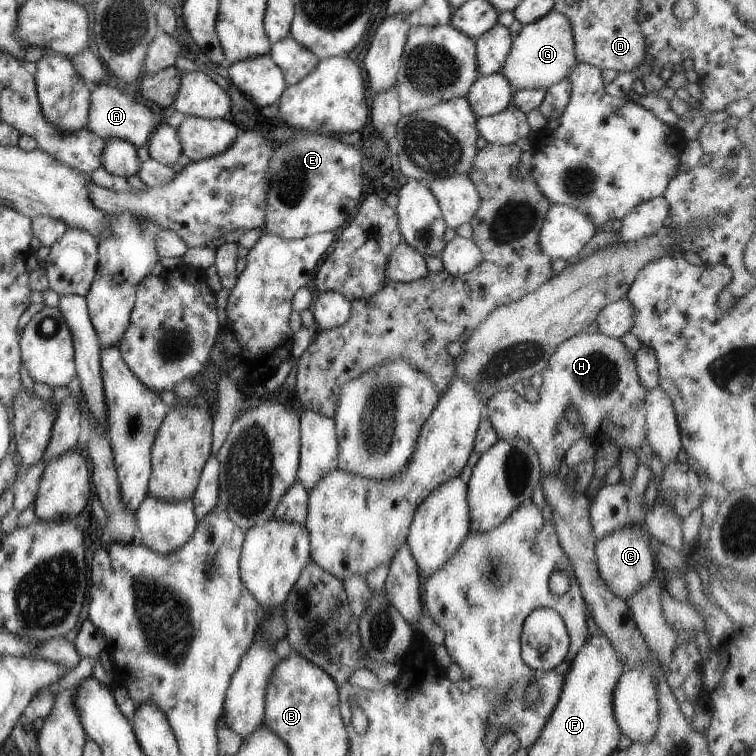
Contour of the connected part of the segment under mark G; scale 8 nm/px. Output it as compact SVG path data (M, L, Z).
M551 10L539 20L523 25L517 36L513 37L511 50L500 74L509 80L513 89L548 88L567 79L575 64L577 60L571 20L565 14Z

